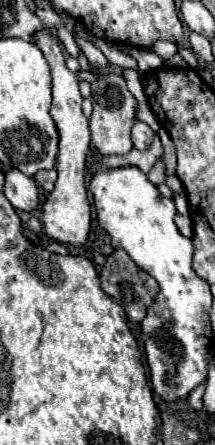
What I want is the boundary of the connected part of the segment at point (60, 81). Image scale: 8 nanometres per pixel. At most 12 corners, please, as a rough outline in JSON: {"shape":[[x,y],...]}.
{"shape":[[59,40],[35,42],[55,80],[59,178],[41,208],[49,238],[81,246],[91,230],[91,142],[79,78]]}

